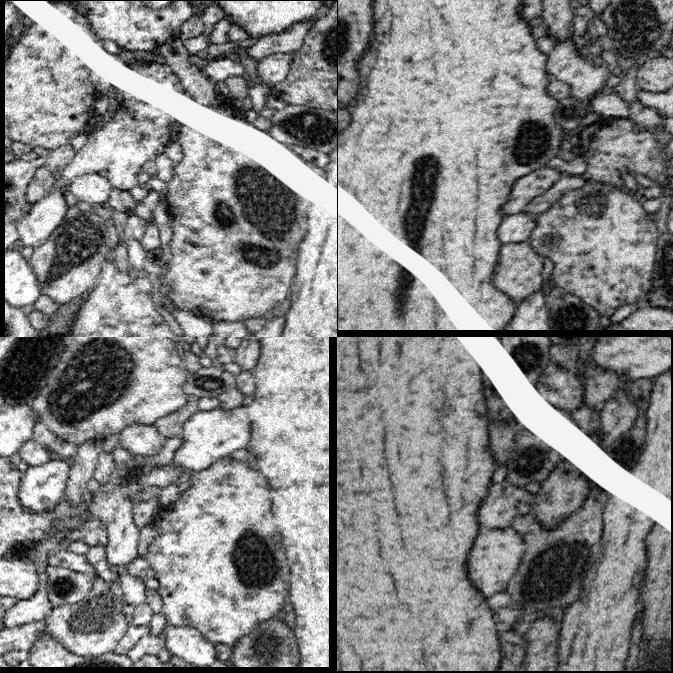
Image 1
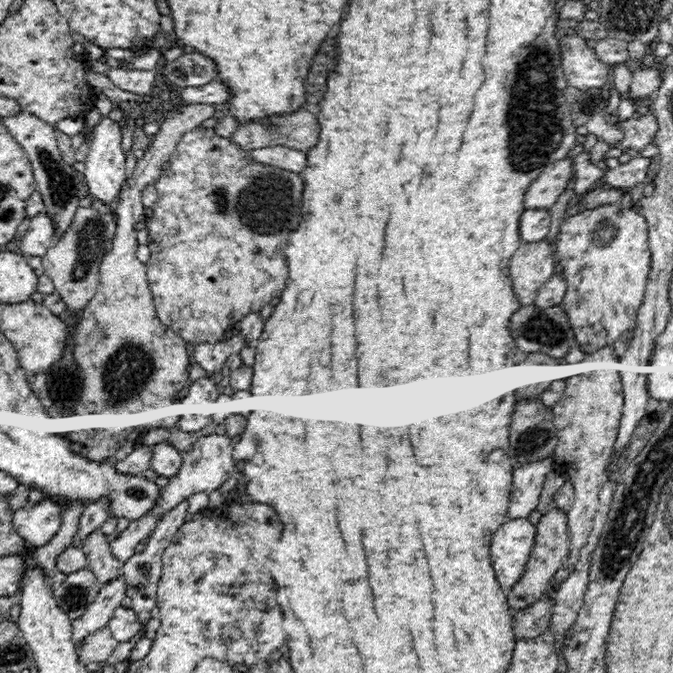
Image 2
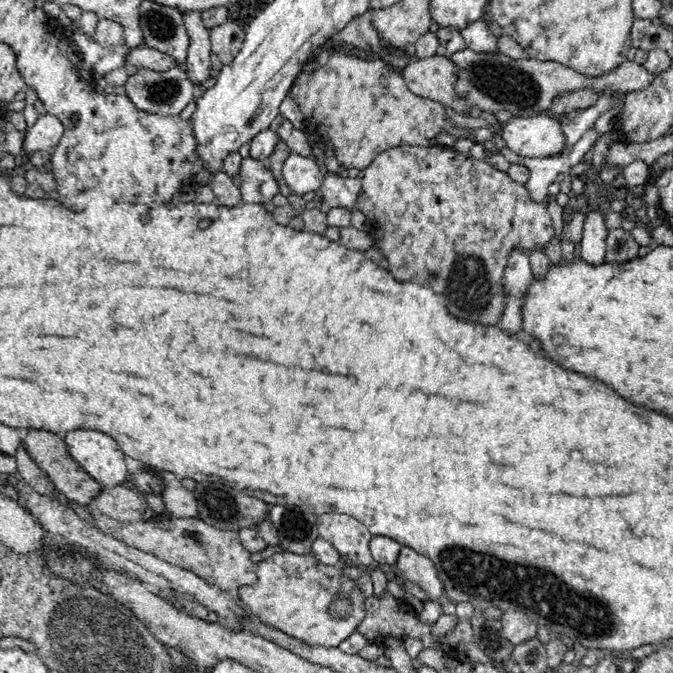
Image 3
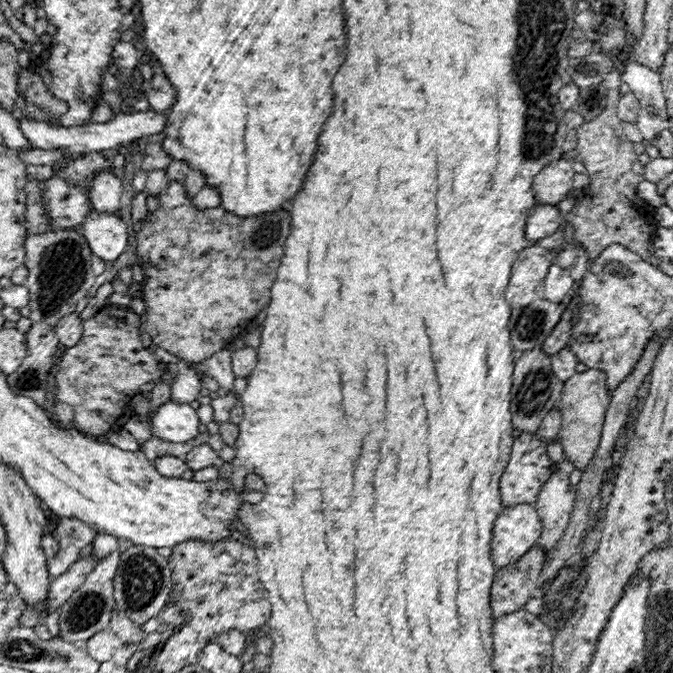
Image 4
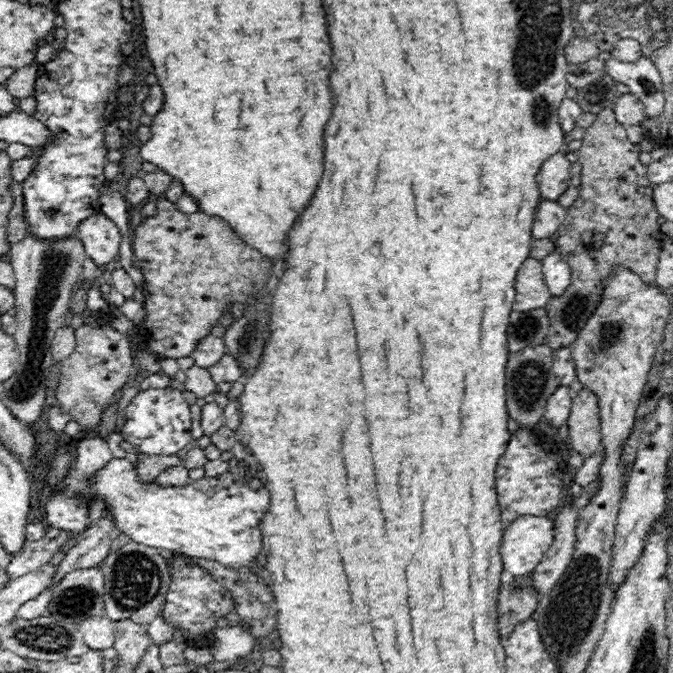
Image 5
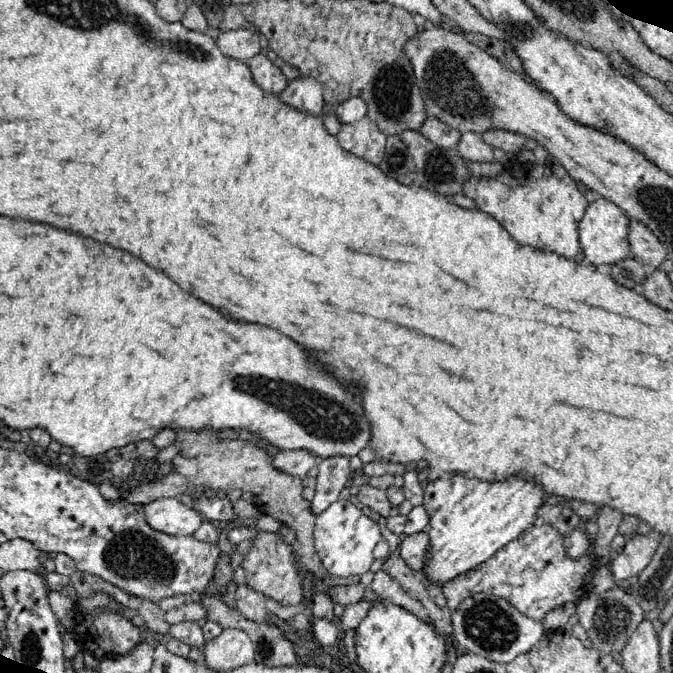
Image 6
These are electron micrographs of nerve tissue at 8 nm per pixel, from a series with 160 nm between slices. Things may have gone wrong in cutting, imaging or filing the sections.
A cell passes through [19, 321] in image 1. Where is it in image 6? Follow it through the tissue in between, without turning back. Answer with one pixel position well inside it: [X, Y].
[233, 648]

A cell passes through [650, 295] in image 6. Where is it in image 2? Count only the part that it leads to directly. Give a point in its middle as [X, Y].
[552, 546]

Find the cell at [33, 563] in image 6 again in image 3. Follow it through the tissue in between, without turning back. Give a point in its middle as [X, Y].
[594, 234]

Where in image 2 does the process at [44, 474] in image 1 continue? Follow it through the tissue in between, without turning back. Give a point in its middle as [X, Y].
[39, 523]

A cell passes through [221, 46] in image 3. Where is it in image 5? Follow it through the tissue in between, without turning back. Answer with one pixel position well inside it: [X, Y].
[36, 554]

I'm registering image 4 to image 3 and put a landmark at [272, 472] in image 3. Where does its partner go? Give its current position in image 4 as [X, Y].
[484, 367]

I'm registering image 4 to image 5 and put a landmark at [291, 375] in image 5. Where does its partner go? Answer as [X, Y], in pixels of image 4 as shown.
[296, 382]

